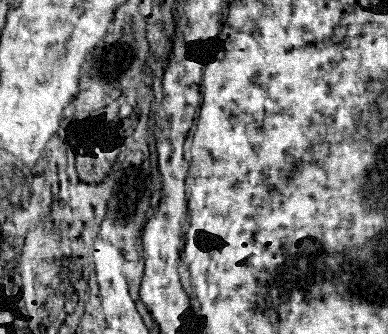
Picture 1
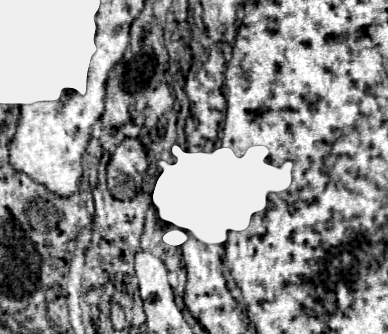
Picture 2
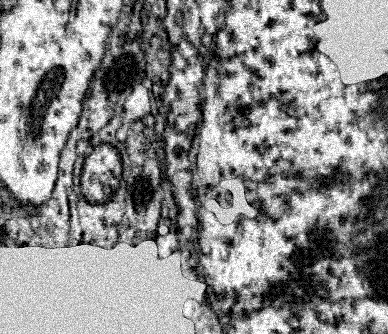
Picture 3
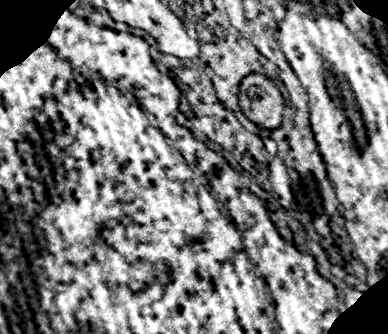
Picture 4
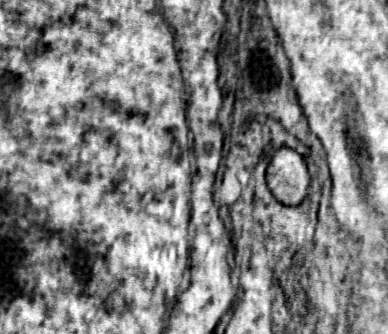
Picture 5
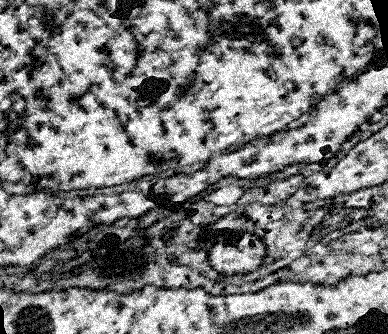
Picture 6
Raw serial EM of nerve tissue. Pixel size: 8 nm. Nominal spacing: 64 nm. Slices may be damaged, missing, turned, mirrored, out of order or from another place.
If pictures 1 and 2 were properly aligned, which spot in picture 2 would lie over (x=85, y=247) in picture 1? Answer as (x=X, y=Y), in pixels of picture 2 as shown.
(x=126, y=262)

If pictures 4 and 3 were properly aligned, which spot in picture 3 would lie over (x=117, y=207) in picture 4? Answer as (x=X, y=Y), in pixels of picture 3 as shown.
(x=279, y=185)

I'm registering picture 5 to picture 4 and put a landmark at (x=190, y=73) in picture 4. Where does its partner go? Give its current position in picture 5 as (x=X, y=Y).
(x=250, y=242)

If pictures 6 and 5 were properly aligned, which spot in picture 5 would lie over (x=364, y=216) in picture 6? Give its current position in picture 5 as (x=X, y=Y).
(x=296, y=311)

